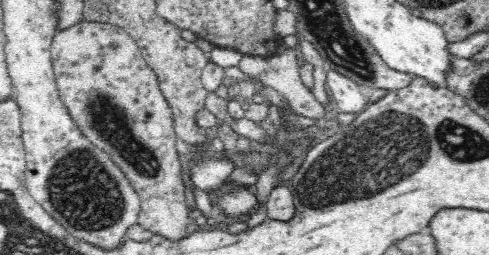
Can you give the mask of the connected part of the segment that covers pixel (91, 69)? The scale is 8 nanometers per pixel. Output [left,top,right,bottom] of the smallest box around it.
[51,20,191,239]

